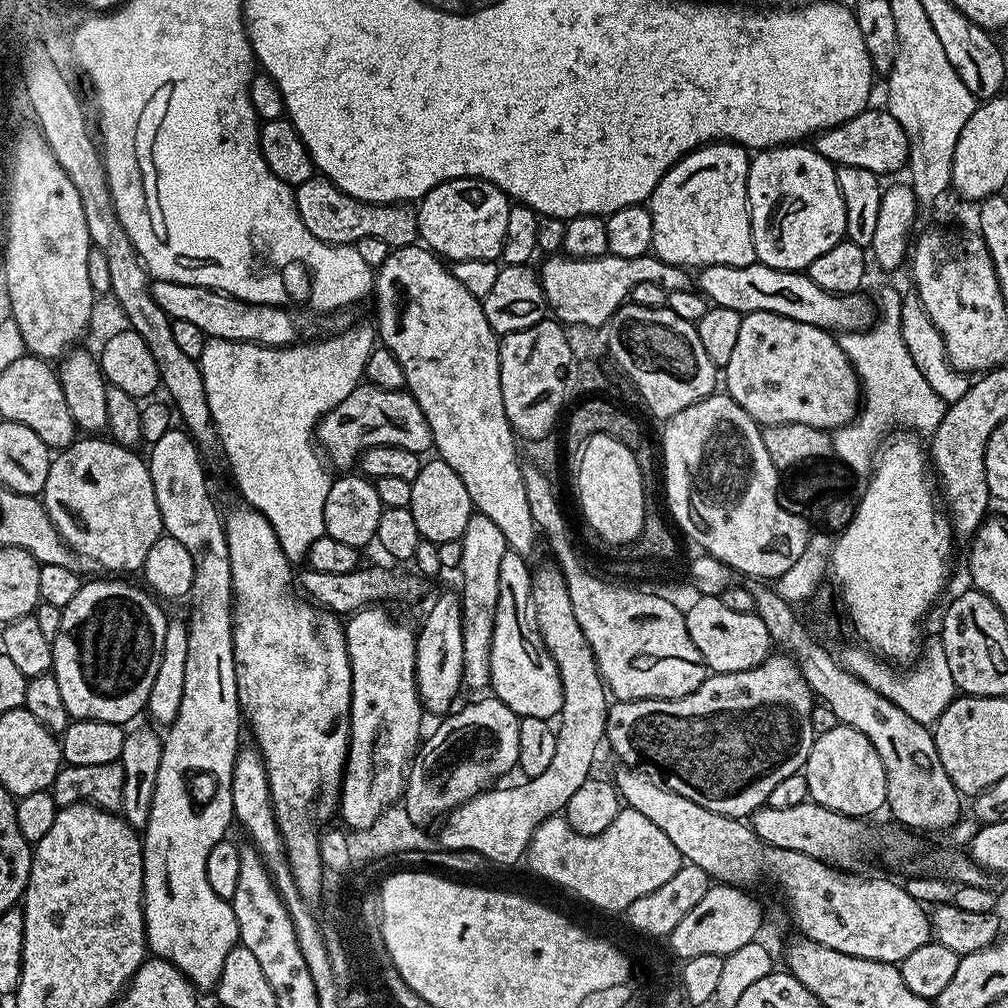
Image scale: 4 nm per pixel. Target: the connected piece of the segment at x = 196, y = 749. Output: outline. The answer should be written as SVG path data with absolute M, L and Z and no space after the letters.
M173 430L162 434L156 444L151 445L147 453L146 463L150 470L150 478L154 482L154 498L158 502L158 510L162 514L164 531L167 535L178 538L182 546L186 546L186 551L190 553L190 558L194 561L194 586L190 593L192 600L192 618L187 619L188 626L188 645L186 646L186 683L182 686L182 706L178 706L178 714L172 724L167 725L162 739L162 762L158 762L158 778L154 786L154 802L150 802L150 818L146 826L142 829L142 843L144 846L144 929L148 939L148 951L153 957L161 960L169 960L197 990L204 988L215 989L222 977L222 968L225 965L226 956L230 954L236 945L240 944L240 931L238 930L238 918L234 918L234 910L231 903L218 894L210 887L210 882L206 878L206 854L218 846L220 840L229 835L228 827L233 827L234 817L232 814L232 775L236 765L236 753L242 747L240 741L240 724L242 728L242 713L240 710L240 699L238 698L238 686L236 685L236 659L234 658L234 642L232 641L232 622L234 619L234 601L232 598L232 575L230 574L230 546L226 546L226 534L224 533L224 522L222 512L216 509L216 504L212 501L212 496L208 493L208 480L204 477L205 461L196 449L196 443L192 437L184 430Z

